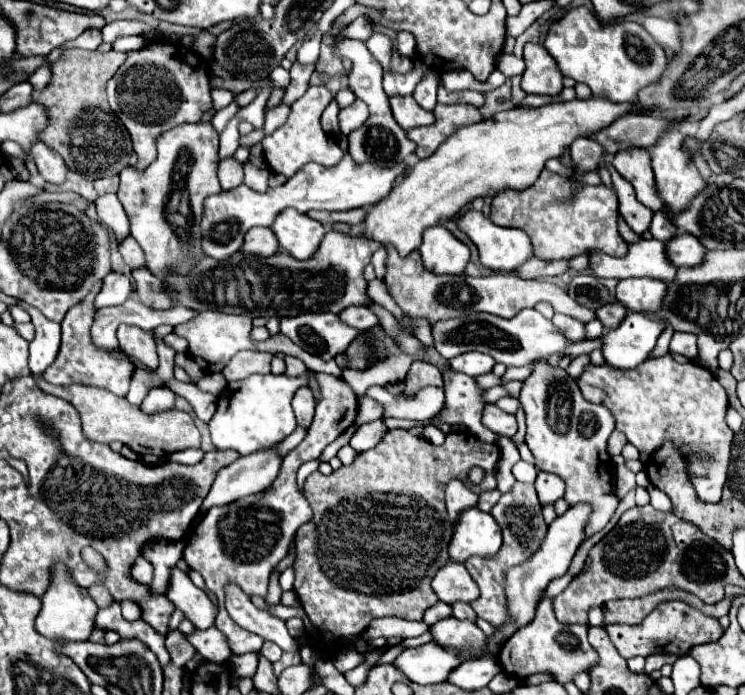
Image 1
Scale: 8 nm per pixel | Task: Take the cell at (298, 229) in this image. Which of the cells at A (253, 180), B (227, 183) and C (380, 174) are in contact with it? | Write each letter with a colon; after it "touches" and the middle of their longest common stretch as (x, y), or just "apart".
A: apart
B: apart
C: touches (284, 209)

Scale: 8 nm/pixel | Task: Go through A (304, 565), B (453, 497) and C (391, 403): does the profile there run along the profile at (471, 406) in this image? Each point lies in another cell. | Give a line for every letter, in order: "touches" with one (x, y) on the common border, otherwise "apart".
A: touches (478, 438)
B: apart
C: touches (444, 402)

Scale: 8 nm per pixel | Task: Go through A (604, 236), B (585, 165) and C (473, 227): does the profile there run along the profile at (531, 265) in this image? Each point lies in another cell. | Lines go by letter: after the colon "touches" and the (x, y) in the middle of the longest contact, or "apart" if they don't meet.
A: touches (549, 260)
B: apart
C: touches (522, 263)

